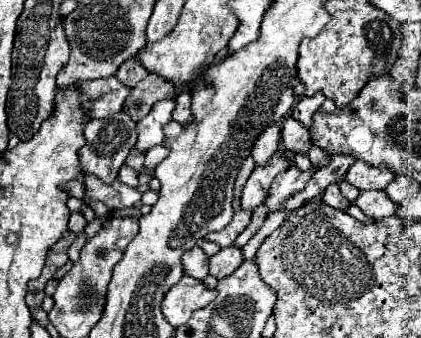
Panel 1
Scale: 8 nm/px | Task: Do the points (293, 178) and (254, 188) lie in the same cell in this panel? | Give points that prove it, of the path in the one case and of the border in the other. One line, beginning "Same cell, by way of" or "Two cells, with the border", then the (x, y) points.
Two cells, with the border (269, 195), (270, 186), (273, 185), (274, 178), (277, 178), (279, 173), (282, 173), (292, 164)

